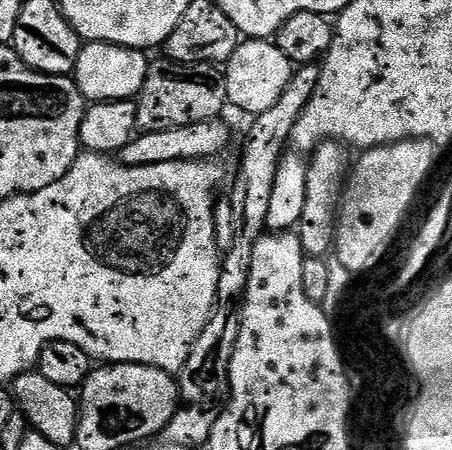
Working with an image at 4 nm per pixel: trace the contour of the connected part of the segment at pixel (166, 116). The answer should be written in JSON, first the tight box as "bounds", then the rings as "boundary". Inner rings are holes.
{"bounds":[134,58,229,134],"boundary":[[[167,58],[153,59],[149,63],[146,82],[142,82],[142,90],[134,103],[138,134],[194,126],[194,122],[223,117],[224,108],[229,107],[224,74],[217,65],[183,64]]]}

